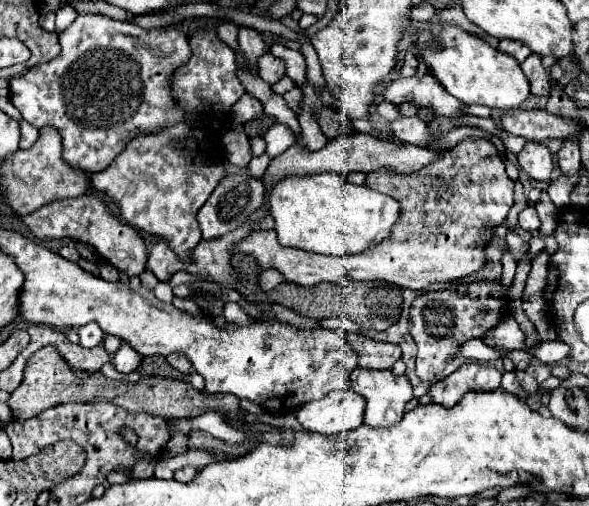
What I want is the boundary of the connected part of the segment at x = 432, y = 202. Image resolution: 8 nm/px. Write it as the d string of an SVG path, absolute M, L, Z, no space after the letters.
M476 137L462 139L456 147L442 153L440 157L436 157L436 161L432 161L430 165L426 165L426 167L422 167L410 175L394 173L390 169L372 171L366 177L366 185L374 191L396 197L402 205L400 221L396 221L396 225L392 227L390 237L384 239L374 249L368 249L368 251L362 251L356 255L348 255L348 257L318 255L318 253L314 255L314 253L304 251L304 249L280 245L278 235L272 229L272 231L250 233L244 241L240 241L236 245L236 251L254 255L262 269L276 267L286 277L286 281L296 283L296 285L304 285L304 287L312 287L312 285L322 283L322 281L336 283L342 275L346 275L354 281L388 281L388 283L394 283L398 287L424 289L434 281L456 281L456 279L462 279L462 277L478 271L486 261L486 257L482 253L486 243L480 237L480 229L486 225L488 227L500 225L506 219L510 207L514 205L514 181L506 175L504 161L502 161L496 145L488 139L476 139Z

